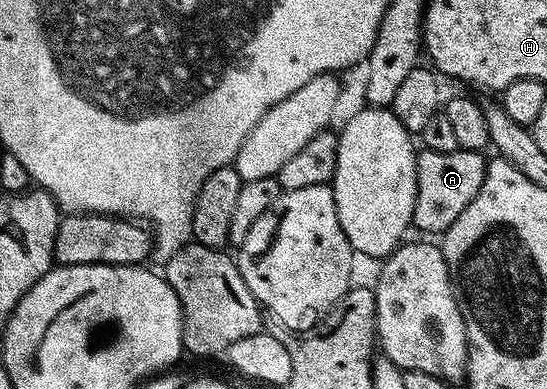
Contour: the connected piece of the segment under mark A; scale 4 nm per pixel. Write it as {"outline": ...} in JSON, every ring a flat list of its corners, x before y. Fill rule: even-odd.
{"outline":[[420,149,415,160,415,179,417,192,411,217,414,229,424,230,424,235,439,236,448,230,469,208,473,196,481,188,487,175,488,159,477,150,458,150,457,152,433,152],[435,234,435,235,431,235]]}

